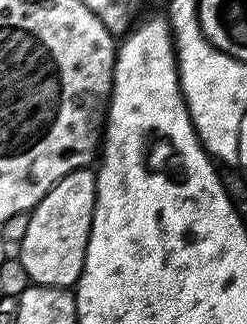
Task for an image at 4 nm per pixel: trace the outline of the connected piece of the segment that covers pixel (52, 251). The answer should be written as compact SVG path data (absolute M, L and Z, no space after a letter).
M86 167L71 171L71 175L63 175L63 179L59 179L59 183L55 183L55 187L51 187L51 191L47 191L31 210L27 235L19 244L19 260L32 284L69 289L81 280L96 198L97 174Z

